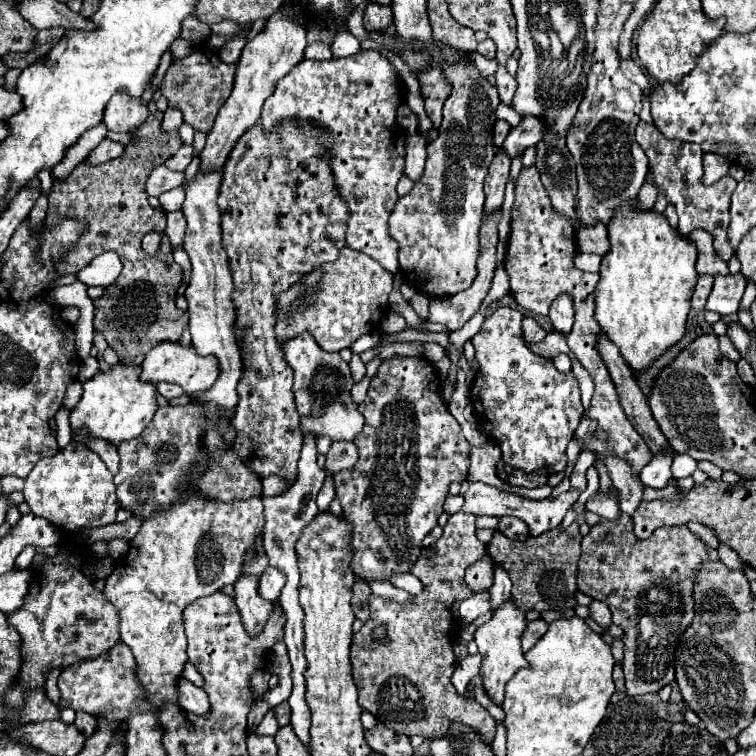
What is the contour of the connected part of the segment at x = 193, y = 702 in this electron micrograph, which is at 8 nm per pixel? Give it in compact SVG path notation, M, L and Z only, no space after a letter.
M179 678L177 692L179 692L181 708L187 708L191 712L207 712L207 708L209 708L207 694L201 688L197 688L193 682L189 682L187 678Z

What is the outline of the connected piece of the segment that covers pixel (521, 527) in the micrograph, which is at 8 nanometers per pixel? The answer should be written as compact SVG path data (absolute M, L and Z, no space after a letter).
M503 516L497 530L499 530L501 534L505 534L507 538L513 538L513 540L519 540L519 542L523 542L523 540L529 536L527 524L525 524L523 520L511 518L511 516Z

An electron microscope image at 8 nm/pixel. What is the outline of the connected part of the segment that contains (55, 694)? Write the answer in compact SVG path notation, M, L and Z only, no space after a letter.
M56 668L56 669L50 671L47 676L46 683L45 683L45 689L47 692L47 696L49 696L49 698L53 702L55 702L55 704L57 704L57 706L58 706L58 702L59 702L59 698L60 698L60 692L57 687L57 680L62 671L63 671L63 669L61 669L61 668Z

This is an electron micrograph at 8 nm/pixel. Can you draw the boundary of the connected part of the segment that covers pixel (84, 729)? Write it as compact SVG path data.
M77 712L75 726L77 726L77 730L79 730L85 738L89 738L89 736L93 736L93 732L95 732L95 728L97 728L97 720L95 720L93 716L87 716L87 714L83 714L83 712Z

